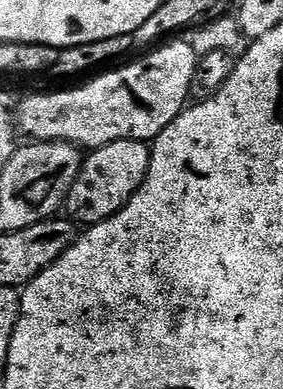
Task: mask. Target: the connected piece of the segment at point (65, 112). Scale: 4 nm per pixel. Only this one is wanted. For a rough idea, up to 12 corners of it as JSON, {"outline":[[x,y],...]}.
{"outline":[[199,55],[147,57],[16,105],[31,142],[153,142],[191,100]]}

